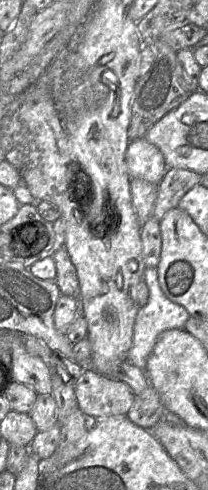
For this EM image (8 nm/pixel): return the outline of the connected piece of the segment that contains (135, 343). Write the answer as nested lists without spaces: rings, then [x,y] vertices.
[[[146,267],[143,273],[143,281],[149,290],[148,302],[140,307],[135,318],[132,345],[127,354],[127,361],[145,371],[146,363],[155,345],[157,337],[165,330],[184,329],[190,315],[187,310],[166,297],[160,288],[157,268]]]

